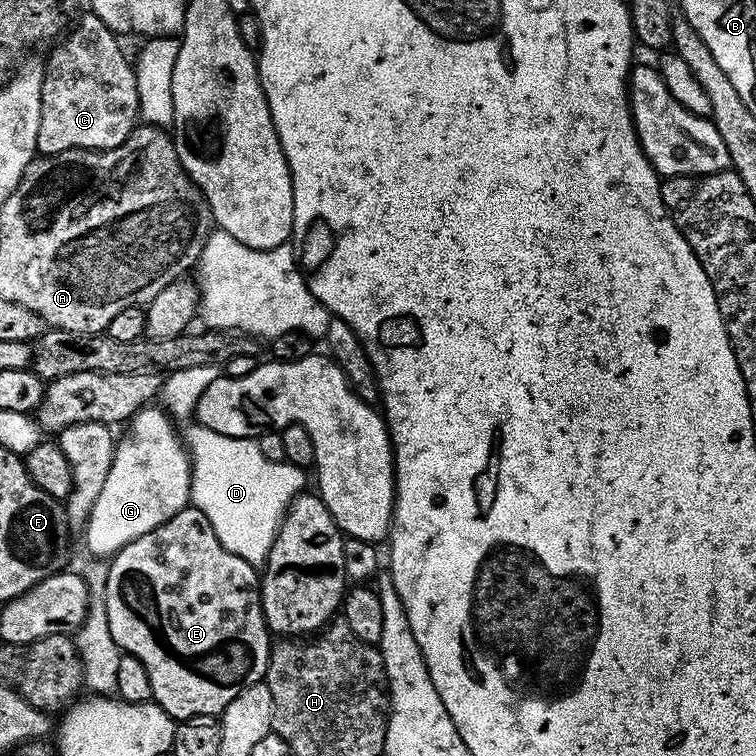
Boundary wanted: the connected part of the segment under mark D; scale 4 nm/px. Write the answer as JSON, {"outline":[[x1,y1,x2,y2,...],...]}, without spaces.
{"outline":[[219,365,187,367,186,370,178,370,169,373,161,383,159,401,161,407,169,417,182,428,182,439,187,447,192,462,192,495,191,503,206,518,210,518,210,526,214,526,214,534,218,534,218,542,230,550,230,554,238,554,238,558,246,558,246,562,263,566,268,562,270,546,276,537,276,531,280,529,280,521,288,511,288,503,294,497,305,491,305,469,295,468,293,464,270,462,262,450,258,450,255,439,230,438,226,434,218,434,209,428,202,428,194,422,198,398,202,391,210,386,222,374]]}

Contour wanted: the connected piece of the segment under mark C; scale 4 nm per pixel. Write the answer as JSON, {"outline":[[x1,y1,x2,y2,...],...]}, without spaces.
{"outline":[[85,12,85,16,81,15,71,31,51,49,53,52,44,64,42,122,38,122,36,143,36,151,41,156,62,154,62,150,75,148,97,148,105,152,108,148,122,146,122,142,126,142,129,134,138,127,140,99,133,61,124,53,123,46,116,41,119,40,117,33,108,28,106,22,102,22,102,18,98,18,95,12]]}

